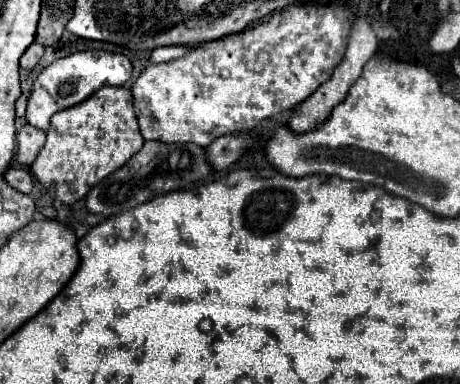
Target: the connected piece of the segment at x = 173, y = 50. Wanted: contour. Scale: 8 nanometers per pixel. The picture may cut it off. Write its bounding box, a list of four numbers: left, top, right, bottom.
[150,47,190,63]

